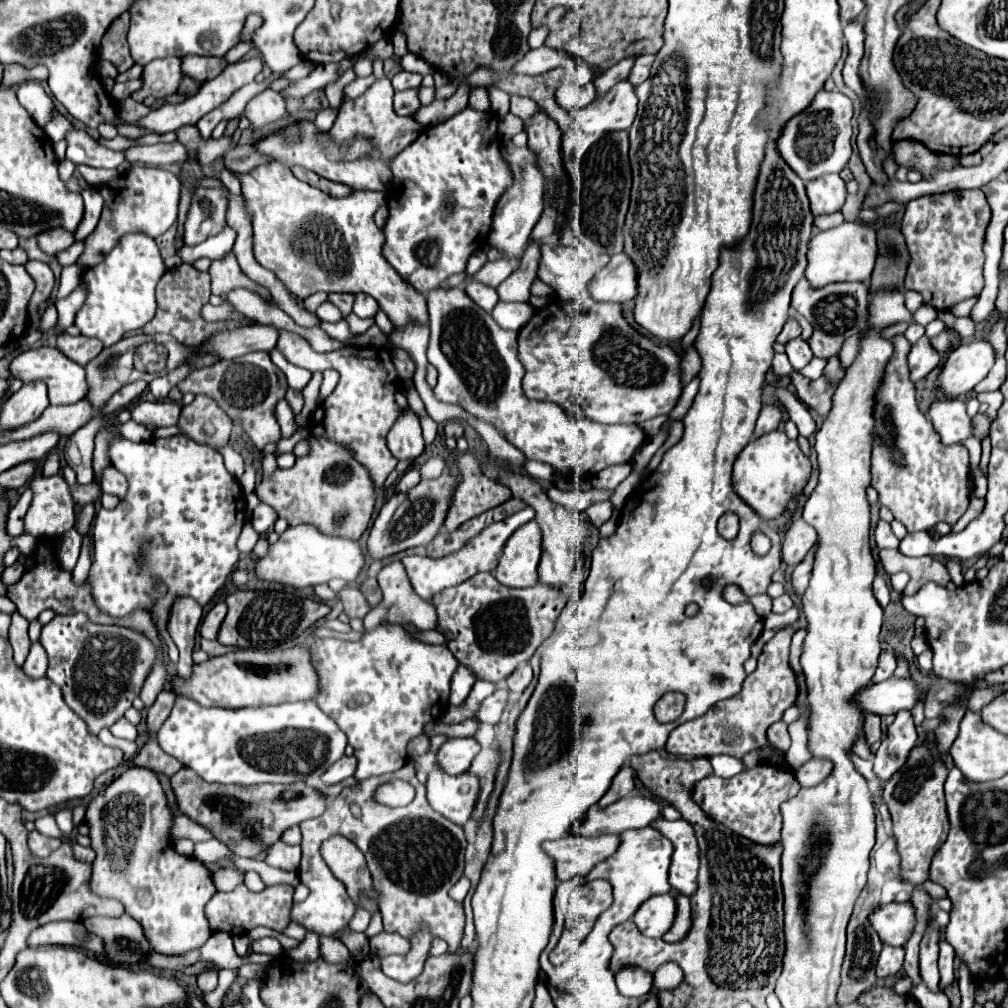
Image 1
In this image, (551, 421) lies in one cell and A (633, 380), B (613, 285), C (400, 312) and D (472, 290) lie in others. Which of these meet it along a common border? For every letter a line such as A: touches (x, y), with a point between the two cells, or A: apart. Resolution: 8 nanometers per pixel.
A: touches (559, 403)
B: apart
C: touches (426, 308)
D: touches (473, 301)

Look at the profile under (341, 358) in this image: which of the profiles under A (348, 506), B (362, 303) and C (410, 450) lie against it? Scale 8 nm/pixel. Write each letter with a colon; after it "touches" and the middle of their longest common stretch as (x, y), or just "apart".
A: touches (353, 455)
B: apart
C: touches (386, 438)

